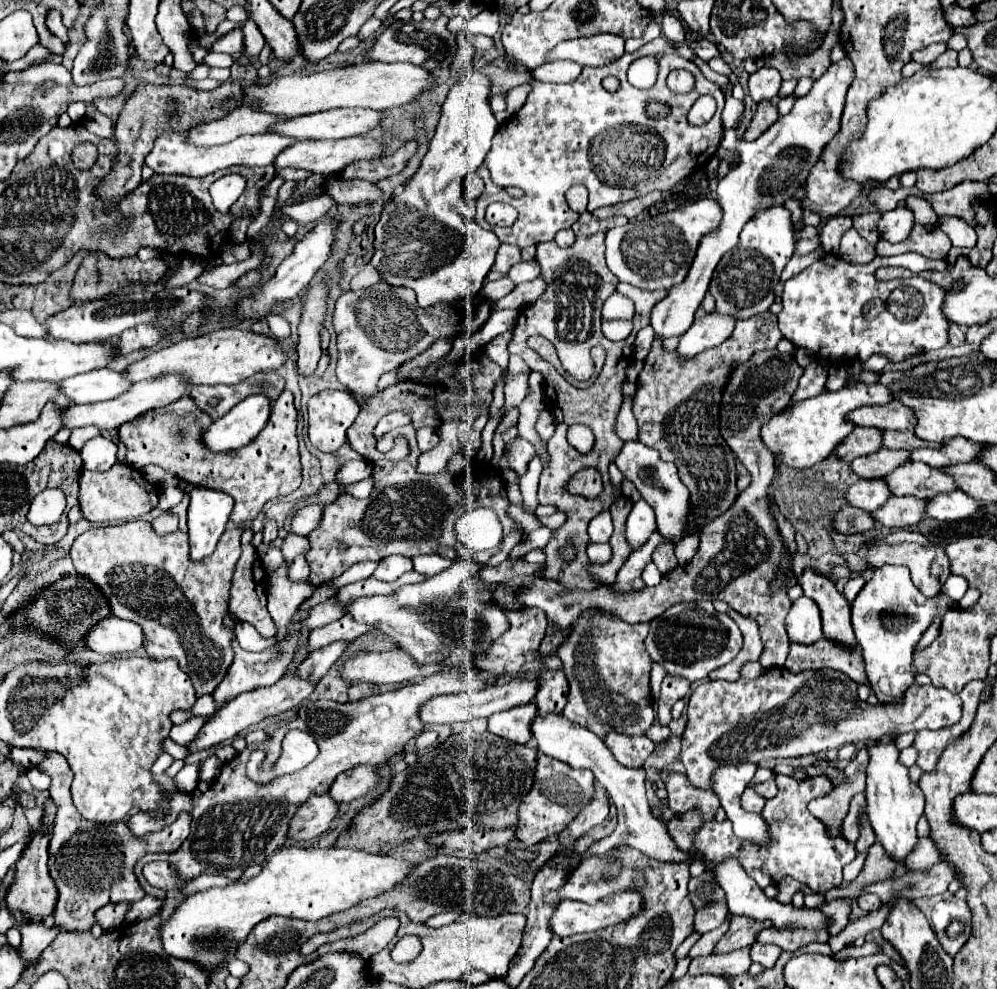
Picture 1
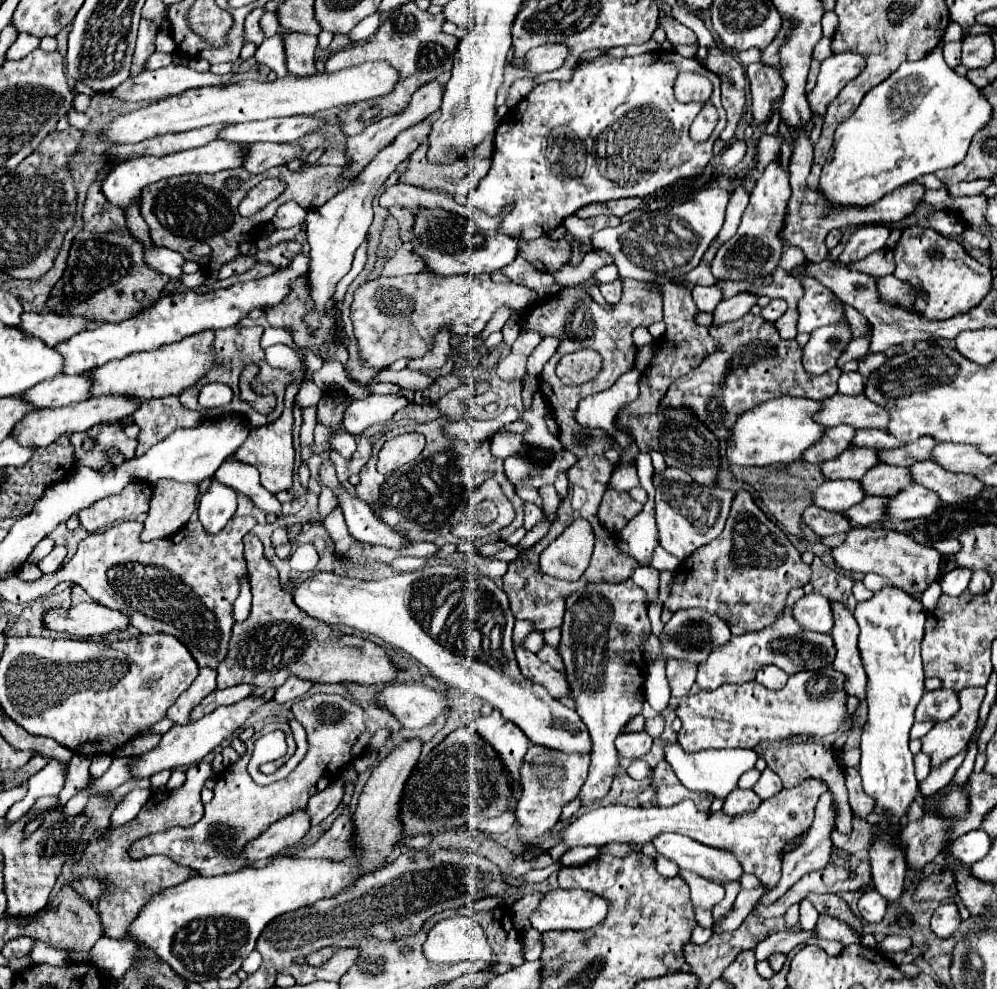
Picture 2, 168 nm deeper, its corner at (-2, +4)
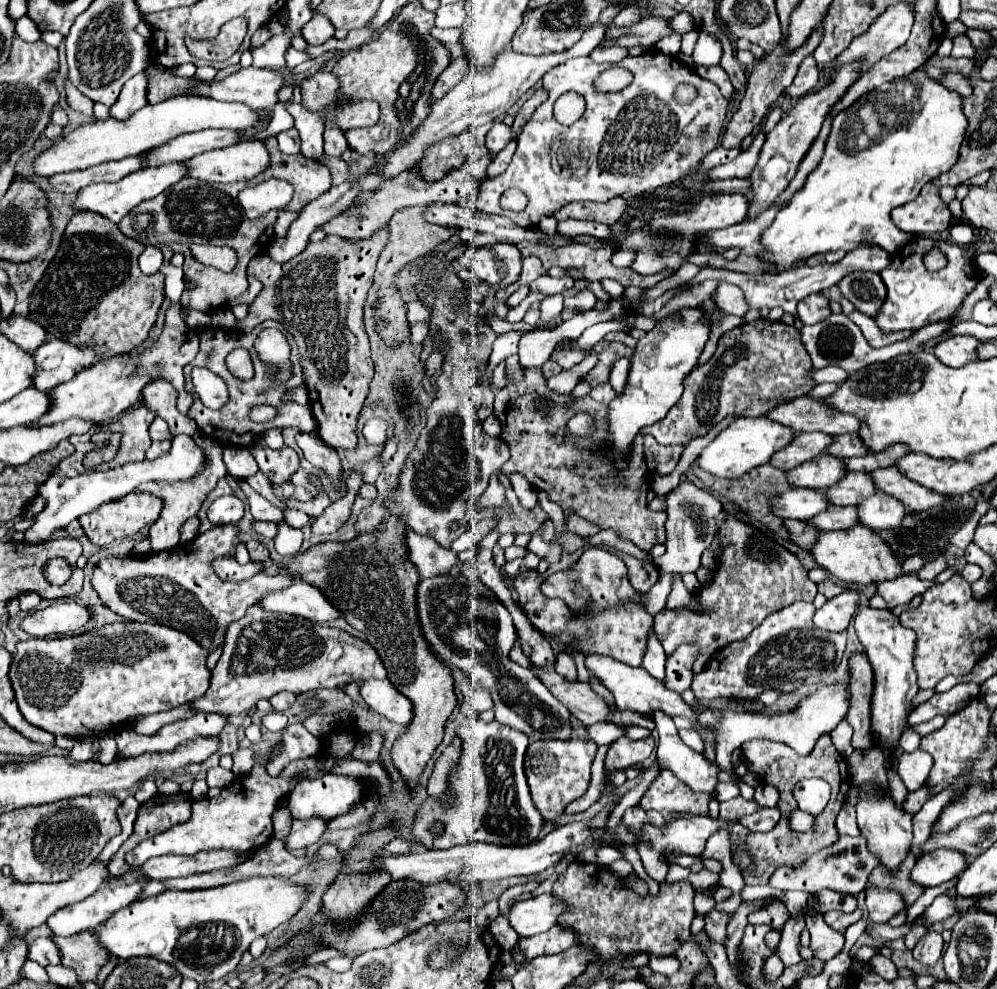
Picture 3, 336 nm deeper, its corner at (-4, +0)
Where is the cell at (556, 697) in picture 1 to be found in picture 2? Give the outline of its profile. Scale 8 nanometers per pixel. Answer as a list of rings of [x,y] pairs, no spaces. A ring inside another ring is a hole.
[[[544,644],[542,646],[542,650],[536,654],[542,662],[548,662],[552,668],[556,668],[556,670],[564,670],[564,664],[562,664],[562,658],[560,658],[560,654],[558,654],[558,650],[556,648],[552,648],[552,646],[548,646],[548,644]]]

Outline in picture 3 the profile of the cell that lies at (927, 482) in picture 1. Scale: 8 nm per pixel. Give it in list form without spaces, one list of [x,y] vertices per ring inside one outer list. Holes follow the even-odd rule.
[[[848,472],[838,486],[830,486],[824,490],[834,506],[858,506],[866,498],[878,492],[872,476],[868,472]]]

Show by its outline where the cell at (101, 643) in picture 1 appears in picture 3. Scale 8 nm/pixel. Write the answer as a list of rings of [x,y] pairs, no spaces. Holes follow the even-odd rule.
[[[58,602],[48,608],[34,610],[20,624],[30,636],[46,638],[46,636],[76,636],[92,620],[92,612],[86,606],[76,602]]]

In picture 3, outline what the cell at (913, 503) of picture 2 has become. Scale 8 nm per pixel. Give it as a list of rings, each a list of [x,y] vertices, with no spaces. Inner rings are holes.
[[[878,492],[874,494],[874,498],[868,498],[866,502],[858,504],[858,516],[860,516],[860,524],[870,526],[874,530],[896,528],[908,516],[908,508],[898,498]]]

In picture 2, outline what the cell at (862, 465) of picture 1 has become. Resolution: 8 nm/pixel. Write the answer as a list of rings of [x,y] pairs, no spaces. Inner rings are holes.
[[[846,448],[840,456],[820,464],[826,480],[860,480],[868,468],[878,464],[876,450],[872,448]]]

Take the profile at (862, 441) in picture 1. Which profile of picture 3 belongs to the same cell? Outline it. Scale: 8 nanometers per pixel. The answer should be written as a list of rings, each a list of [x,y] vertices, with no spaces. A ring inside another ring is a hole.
[[[810,432],[810,434],[798,434],[798,438],[794,438],[794,442],[790,446],[786,446],[786,450],[780,450],[778,454],[774,454],[774,462],[770,462],[776,468],[782,470],[792,470],[796,466],[800,466],[802,462],[808,462],[810,458],[820,456],[822,452],[826,452],[826,448],[832,444],[834,436],[822,434],[822,432]]]

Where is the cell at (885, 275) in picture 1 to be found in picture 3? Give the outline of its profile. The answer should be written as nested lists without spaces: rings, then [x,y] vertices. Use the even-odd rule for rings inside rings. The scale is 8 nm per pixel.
[[[916,236],[910,240],[910,244],[902,246],[892,256],[890,266],[880,272],[880,276],[886,282],[888,294],[886,294],[886,304],[882,304],[882,310],[878,312],[876,324],[888,332],[916,330],[926,324],[948,320],[962,306],[966,296],[976,288],[980,280],[980,276],[974,272],[972,260],[964,256],[964,248],[954,246],[948,240],[934,240],[922,236]],[[932,248],[940,248],[948,258],[948,266],[940,272],[928,272],[922,264],[922,256]]]

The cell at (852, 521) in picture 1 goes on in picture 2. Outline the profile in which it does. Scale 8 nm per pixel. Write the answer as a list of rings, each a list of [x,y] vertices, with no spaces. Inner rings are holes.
[[[808,506],[802,514],[802,522],[814,530],[816,536],[826,538],[838,532],[846,532],[850,530],[850,522],[848,518],[844,518],[840,512],[828,512],[828,510],[820,510],[816,506]]]

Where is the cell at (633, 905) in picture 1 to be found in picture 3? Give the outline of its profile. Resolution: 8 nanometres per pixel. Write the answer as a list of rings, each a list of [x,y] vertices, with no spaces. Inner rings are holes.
[[[542,894],[514,904],[508,914],[508,920],[510,926],[518,932],[518,936],[528,938],[548,932],[552,926],[556,926],[556,918],[568,908],[570,906],[560,898],[552,894]]]

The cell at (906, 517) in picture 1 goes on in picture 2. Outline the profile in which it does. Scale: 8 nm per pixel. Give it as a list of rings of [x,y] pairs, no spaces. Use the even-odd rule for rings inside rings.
[[[866,496],[864,502],[844,510],[852,526],[870,526],[886,518],[886,500],[880,496]]]

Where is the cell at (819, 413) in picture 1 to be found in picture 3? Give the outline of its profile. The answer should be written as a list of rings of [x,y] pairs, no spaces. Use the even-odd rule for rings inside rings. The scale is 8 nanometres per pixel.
[[[768,416],[758,418],[738,418],[728,428],[724,428],[698,456],[696,464],[704,468],[706,472],[720,476],[720,478],[740,478],[742,474],[750,472],[752,468],[758,468],[762,464],[768,464],[770,458],[784,450],[794,440],[794,430],[770,420]]]

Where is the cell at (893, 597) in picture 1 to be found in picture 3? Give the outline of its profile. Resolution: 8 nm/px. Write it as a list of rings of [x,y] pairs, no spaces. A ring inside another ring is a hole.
[[[862,608],[856,614],[856,634],[868,654],[874,670],[874,692],[872,692],[872,736],[878,748],[882,748],[890,768],[892,760],[898,758],[898,742],[904,730],[908,730],[908,716],[914,710],[912,700],[920,686],[916,682],[914,654],[916,654],[916,632],[902,626],[900,618],[892,610]]]

